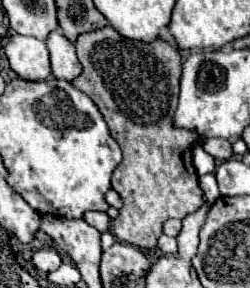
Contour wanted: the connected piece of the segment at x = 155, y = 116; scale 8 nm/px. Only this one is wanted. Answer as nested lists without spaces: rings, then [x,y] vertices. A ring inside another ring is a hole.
[[[111,26],[81,34],[75,48],[83,72],[73,80],[73,86],[97,104],[123,152],[123,162],[111,178],[113,190],[123,200],[119,216],[111,222],[113,234],[121,242],[155,248],[165,220],[185,218],[205,204],[191,164],[191,144],[199,142],[199,136],[173,126],[181,80],[179,50],[159,38],[153,42],[123,38]]]

